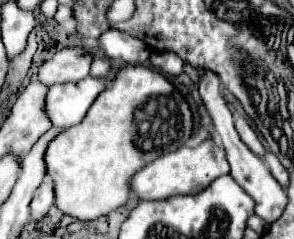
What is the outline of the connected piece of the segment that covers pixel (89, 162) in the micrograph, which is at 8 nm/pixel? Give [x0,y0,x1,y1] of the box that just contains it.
[45,65,193,221]

